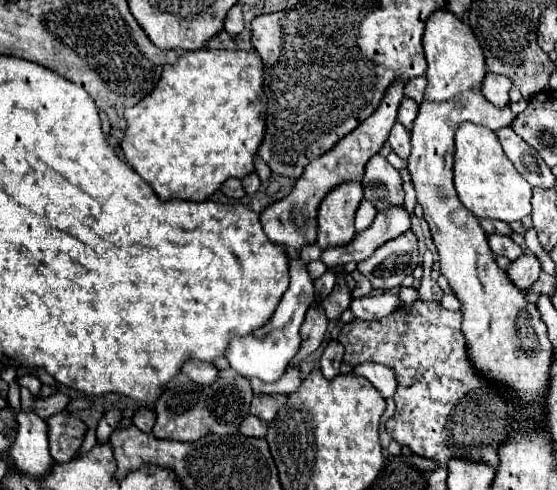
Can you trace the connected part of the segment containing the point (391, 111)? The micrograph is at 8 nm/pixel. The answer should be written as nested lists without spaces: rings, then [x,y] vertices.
[[[395,80],[387,88],[385,98],[381,100],[379,108],[365,122],[361,122],[359,128],[355,128],[353,132],[343,136],[331,150],[327,150],[325,154],[321,154],[319,158],[309,162],[305,166],[301,178],[295,182],[291,194],[285,196],[279,202],[267,206],[261,212],[259,220],[261,220],[261,226],[263,226],[263,230],[265,230],[265,234],[267,234],[267,238],[271,242],[277,242],[277,244],[283,244],[283,246],[291,246],[291,248],[301,248],[301,246],[305,246],[309,242],[315,242],[315,234],[317,234],[317,206],[319,206],[319,202],[339,182],[347,182],[347,180],[361,182],[367,160],[381,150],[383,142],[387,140],[387,136],[391,132],[391,126],[397,120],[399,102],[403,100],[403,88],[405,88],[405,82],[403,80]]]

